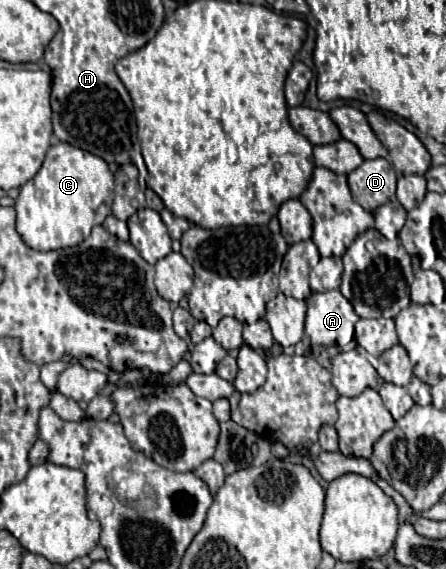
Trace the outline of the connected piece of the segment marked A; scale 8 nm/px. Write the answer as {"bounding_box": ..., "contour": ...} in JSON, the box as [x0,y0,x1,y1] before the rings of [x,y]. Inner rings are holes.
{"bounding_box":[305,290,360,346],"contour":[[[338,290],[312,292],[306,300],[305,334],[316,346],[346,346],[354,338],[354,324],[360,320],[352,304]]]}

